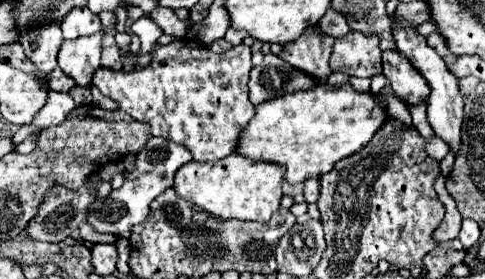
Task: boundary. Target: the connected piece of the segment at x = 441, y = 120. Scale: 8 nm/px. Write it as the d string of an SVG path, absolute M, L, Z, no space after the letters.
M393 25L391 27L395 43L399 47L399 51L415 65L415 69L429 81L431 85L431 95L429 95L429 105L427 105L427 119L435 131L437 137L441 137L445 143L449 143L451 151L457 153L461 147L461 125L463 125L463 97L459 95L459 85L455 75L449 73L445 61L435 53L435 49L431 49L425 41L425 37L421 33L417 33L417 27L399 27Z

